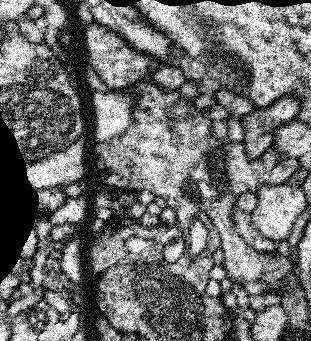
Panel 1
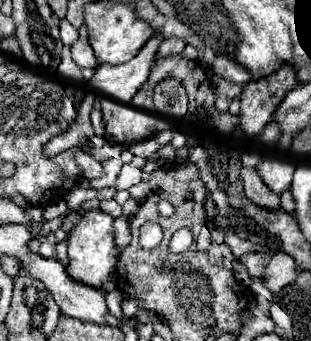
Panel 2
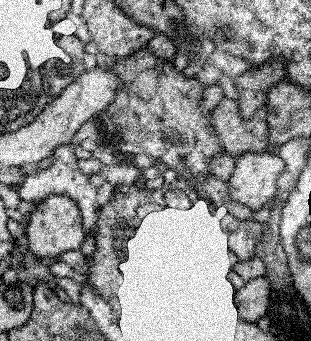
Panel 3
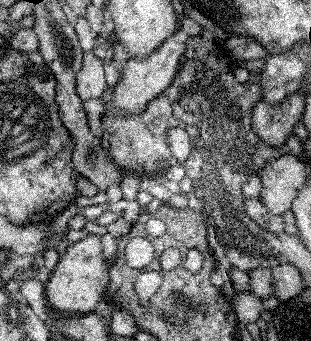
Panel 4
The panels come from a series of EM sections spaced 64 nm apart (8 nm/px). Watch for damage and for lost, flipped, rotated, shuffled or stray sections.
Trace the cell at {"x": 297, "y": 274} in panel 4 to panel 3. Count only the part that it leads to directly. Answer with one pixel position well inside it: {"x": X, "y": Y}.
{"x": 253, "y": 302}

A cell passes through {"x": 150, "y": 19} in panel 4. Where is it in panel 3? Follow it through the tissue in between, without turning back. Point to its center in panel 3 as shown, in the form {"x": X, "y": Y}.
{"x": 116, "y": 35}

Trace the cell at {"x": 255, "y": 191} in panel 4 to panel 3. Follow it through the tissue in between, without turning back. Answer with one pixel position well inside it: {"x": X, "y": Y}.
{"x": 223, "y": 167}

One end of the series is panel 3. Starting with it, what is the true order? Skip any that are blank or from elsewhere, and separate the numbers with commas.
3, 1, 2, 4

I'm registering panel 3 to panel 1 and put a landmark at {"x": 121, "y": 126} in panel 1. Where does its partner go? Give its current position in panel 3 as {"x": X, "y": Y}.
{"x": 123, "y": 92}

